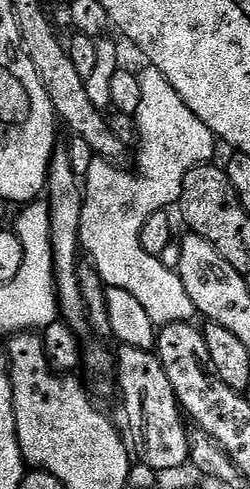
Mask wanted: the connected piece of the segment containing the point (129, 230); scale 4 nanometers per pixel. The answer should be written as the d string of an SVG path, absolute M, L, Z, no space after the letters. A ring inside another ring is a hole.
M145 66L139 72L139 91L143 93L143 99L139 101L139 110L135 117L137 122L137 172L128 172L114 161L100 158L90 159L89 169L83 172L83 199L81 202L81 230L79 244L87 255L88 263L93 264L102 278L106 288L118 288L127 290L138 299L143 310L150 315L153 324L165 327L175 322L190 323L197 316L197 311L191 298L187 295L187 289L177 277L174 269L163 266L160 256L147 254L139 242L139 234L143 230L143 222L151 218L151 214L172 209L181 199L183 190L183 178L192 168L198 168L200 164L210 163L217 152L219 141L213 135L213 131L197 117L179 98L175 86L167 82L167 78L160 70L152 66Z

